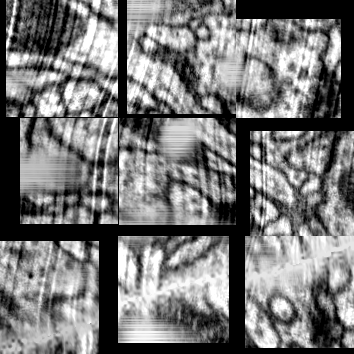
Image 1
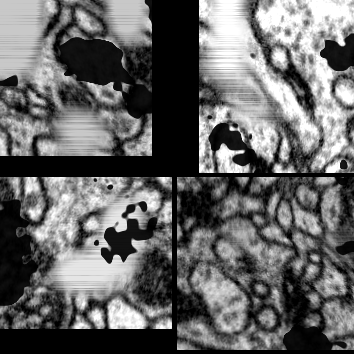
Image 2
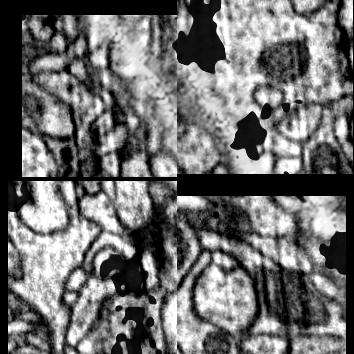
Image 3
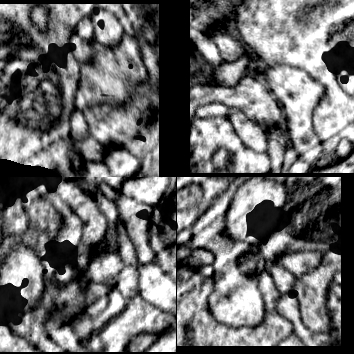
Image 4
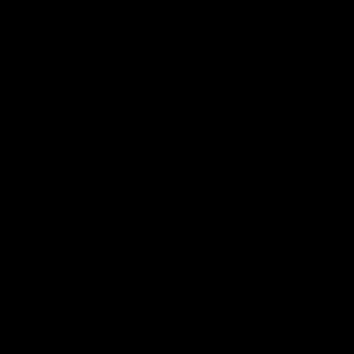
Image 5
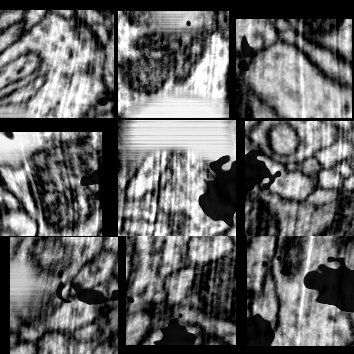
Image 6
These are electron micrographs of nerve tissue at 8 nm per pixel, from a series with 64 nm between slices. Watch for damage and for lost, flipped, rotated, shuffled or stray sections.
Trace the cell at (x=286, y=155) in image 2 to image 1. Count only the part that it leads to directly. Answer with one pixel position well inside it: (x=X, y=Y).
(x=139, y=125)

